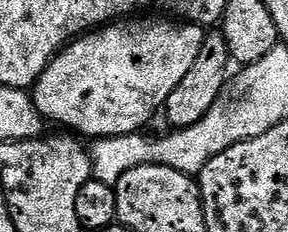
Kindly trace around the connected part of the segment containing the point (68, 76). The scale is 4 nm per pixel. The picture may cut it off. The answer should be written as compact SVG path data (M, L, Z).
M166 17L154 18L158 19L138 19L135 23L114 21L67 43L46 66L32 88L34 104L43 120L50 122L51 119L62 126L59 128L82 137L90 135L91 140L141 132L142 126L157 111L159 114L165 108L172 89L176 89L176 85L184 81L184 76L188 74L188 69L192 69L192 61L196 61L200 45L204 45L206 36L206 31L196 23L171 21Z

